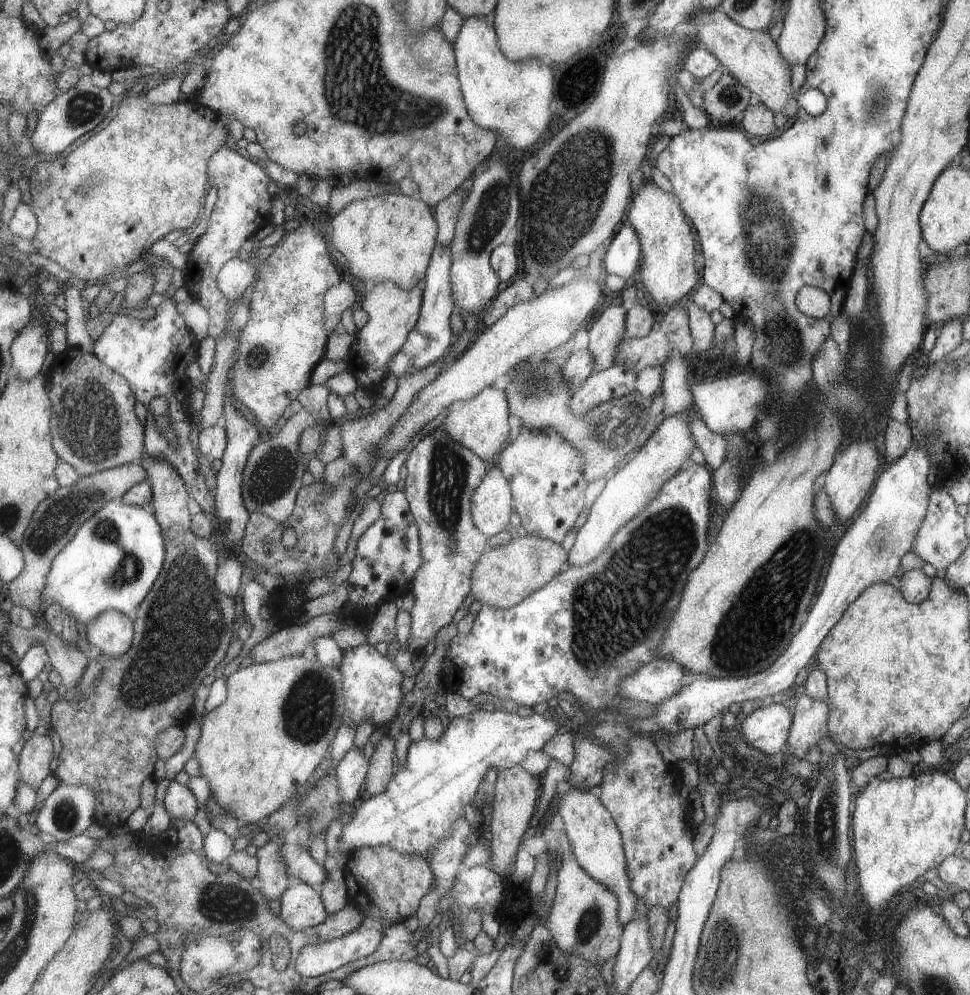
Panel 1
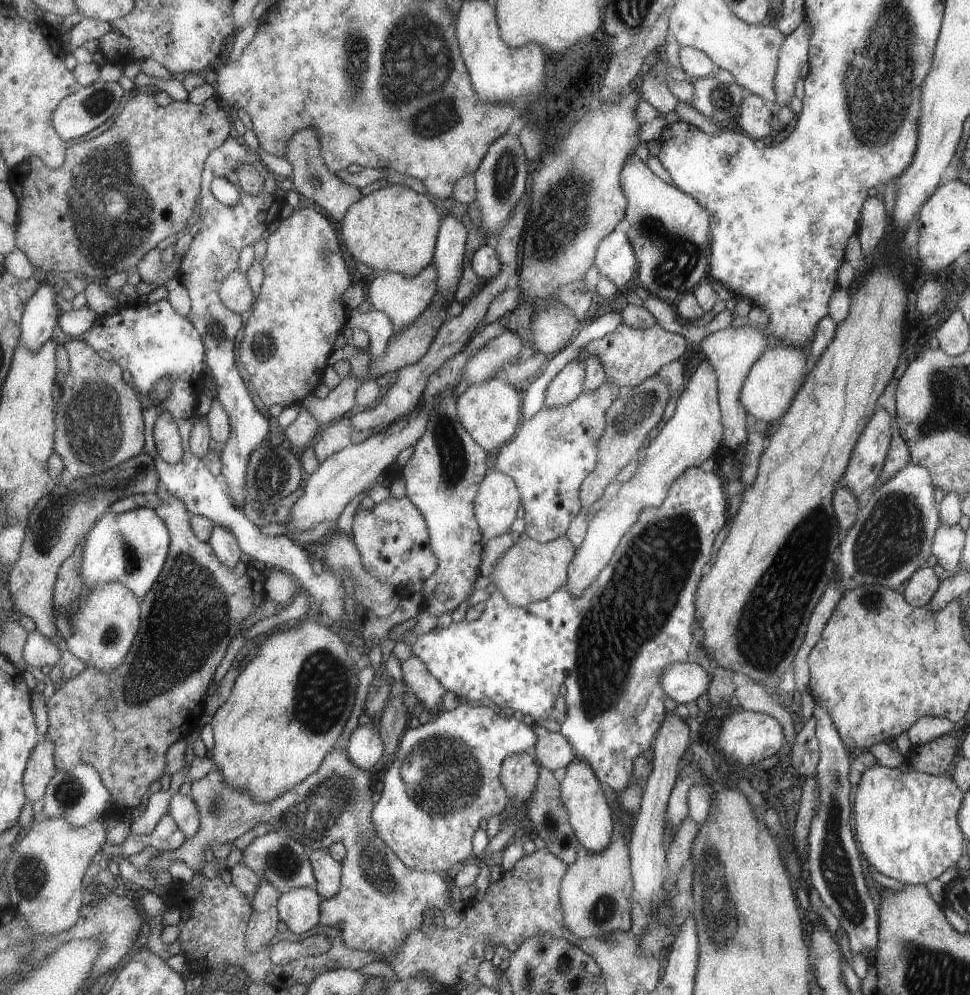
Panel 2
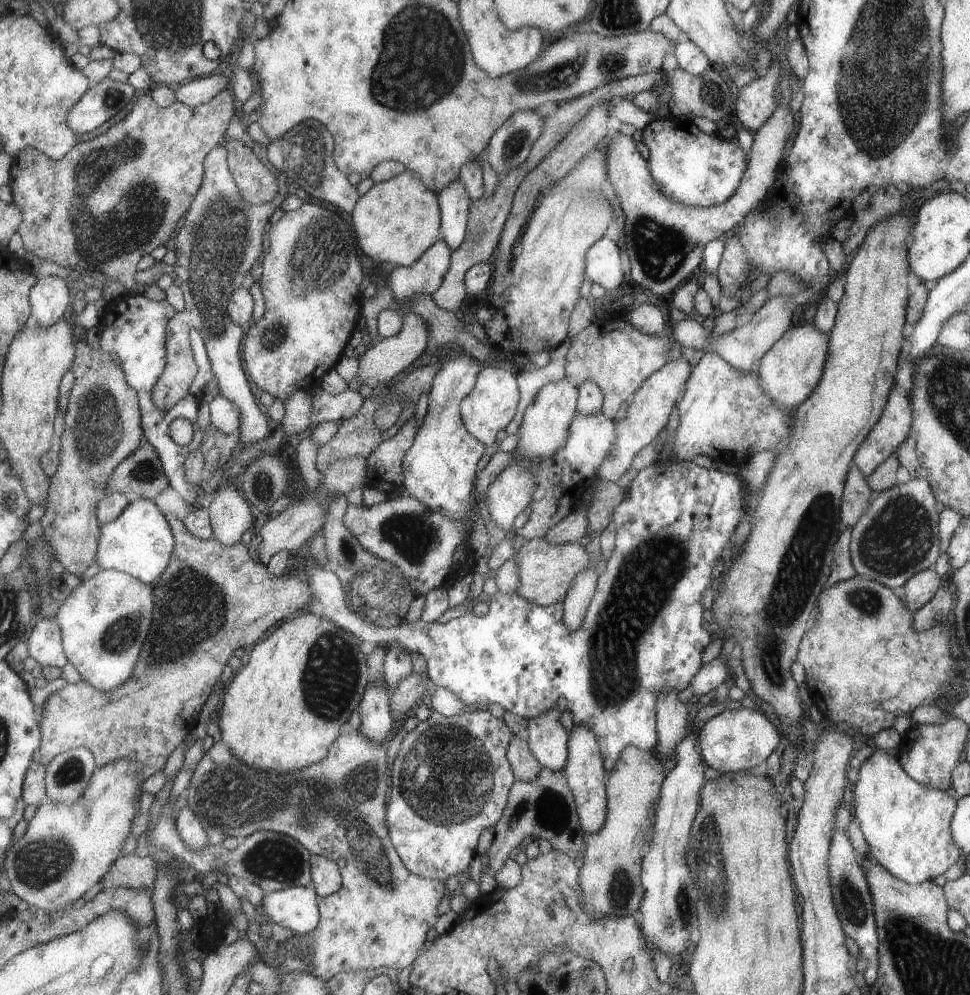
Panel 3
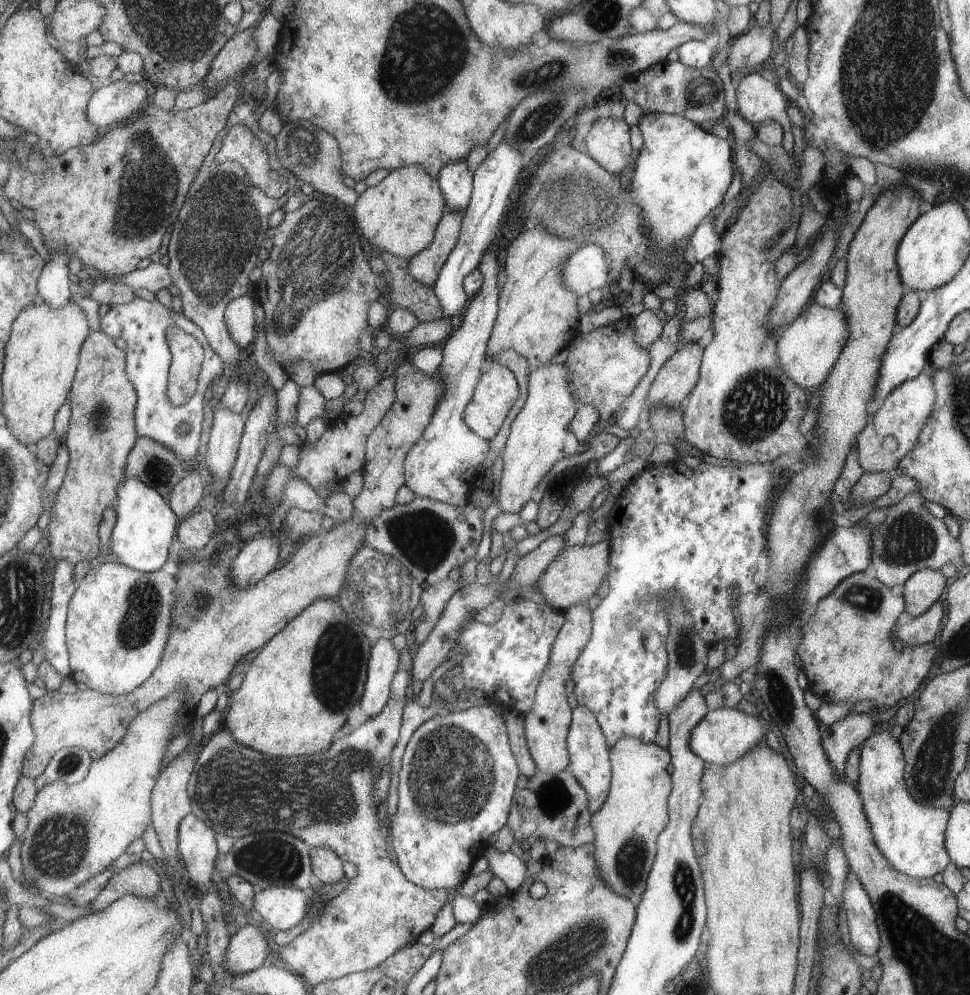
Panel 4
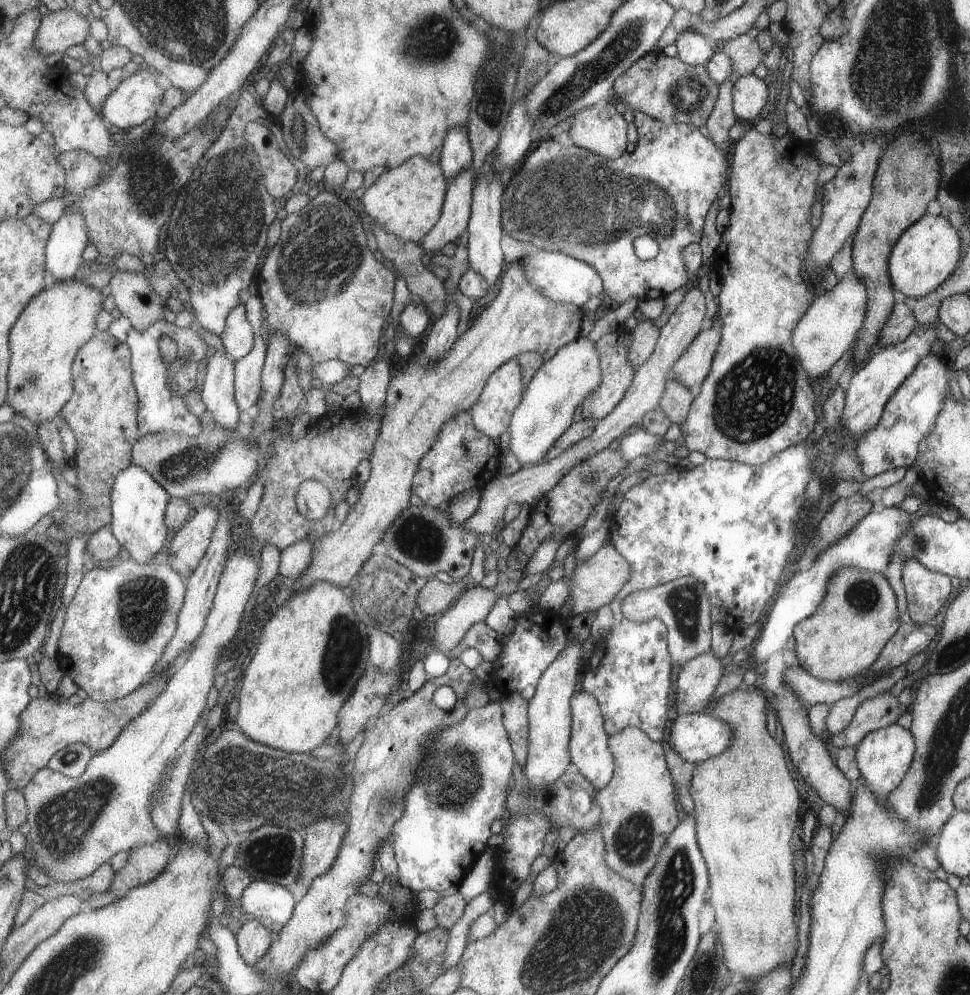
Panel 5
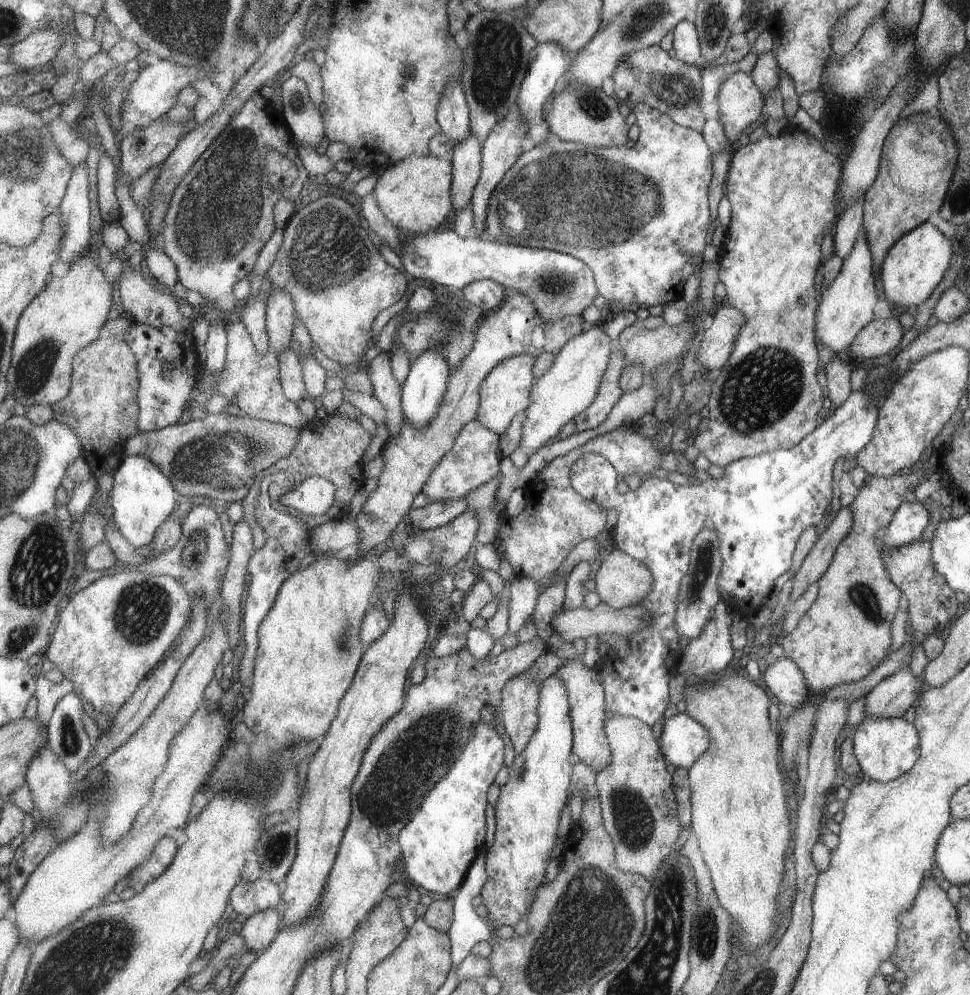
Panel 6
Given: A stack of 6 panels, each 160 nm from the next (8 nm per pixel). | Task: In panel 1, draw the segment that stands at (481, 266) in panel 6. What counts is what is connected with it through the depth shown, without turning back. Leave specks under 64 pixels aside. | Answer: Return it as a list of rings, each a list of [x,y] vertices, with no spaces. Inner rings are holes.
[[[622,226],[610,240],[602,256],[607,274],[616,274],[627,280],[641,262],[641,241],[629,226]]]

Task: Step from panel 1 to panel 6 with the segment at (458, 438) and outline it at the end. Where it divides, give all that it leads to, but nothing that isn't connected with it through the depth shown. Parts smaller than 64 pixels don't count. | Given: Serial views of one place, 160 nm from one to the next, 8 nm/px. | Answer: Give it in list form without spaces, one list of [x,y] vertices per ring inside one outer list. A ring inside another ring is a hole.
[[[530,354],[509,356],[505,360],[501,360],[495,366],[490,374],[482,382],[479,388],[479,413],[477,419],[483,428],[487,428],[489,432],[495,435],[503,434],[509,426],[509,422],[513,420],[513,416],[521,410],[525,410],[525,406],[530,404],[527,400],[529,396],[529,388],[531,388],[531,366],[534,366],[535,359]]]

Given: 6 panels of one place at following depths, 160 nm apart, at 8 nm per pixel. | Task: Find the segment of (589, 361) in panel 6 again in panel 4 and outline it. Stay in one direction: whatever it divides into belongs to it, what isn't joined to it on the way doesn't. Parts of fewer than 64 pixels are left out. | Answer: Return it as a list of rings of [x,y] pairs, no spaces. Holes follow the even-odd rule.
[[[551,363],[529,372],[526,400],[510,424],[509,436],[496,468],[500,470],[495,480],[499,483],[497,504],[501,513],[518,513],[529,500],[531,488],[553,466],[553,462],[586,450],[570,431],[578,403],[569,393],[569,384],[565,363]]]

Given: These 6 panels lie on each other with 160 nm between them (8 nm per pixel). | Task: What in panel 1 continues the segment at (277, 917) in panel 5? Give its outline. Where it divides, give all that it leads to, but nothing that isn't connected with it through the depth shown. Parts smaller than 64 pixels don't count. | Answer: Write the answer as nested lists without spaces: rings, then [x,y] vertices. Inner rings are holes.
[[[306,882],[289,887],[279,900],[283,920],[296,931],[323,924],[330,915],[320,888]]]

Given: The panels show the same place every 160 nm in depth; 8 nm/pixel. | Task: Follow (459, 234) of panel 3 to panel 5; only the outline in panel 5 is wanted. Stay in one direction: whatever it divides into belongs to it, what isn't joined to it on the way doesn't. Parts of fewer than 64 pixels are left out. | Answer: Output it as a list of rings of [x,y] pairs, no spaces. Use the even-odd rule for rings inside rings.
[[[451,128],[445,146],[440,165],[448,180],[457,176],[467,167],[474,166],[474,152],[469,140],[468,128]]]

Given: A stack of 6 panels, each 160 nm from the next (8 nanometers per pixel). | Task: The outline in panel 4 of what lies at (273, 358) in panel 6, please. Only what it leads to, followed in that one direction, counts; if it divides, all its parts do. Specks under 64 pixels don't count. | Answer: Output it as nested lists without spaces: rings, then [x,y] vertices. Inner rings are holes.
[[[246,295],[234,298],[227,307],[226,321],[233,340],[249,352],[258,329],[255,322],[255,299]]]

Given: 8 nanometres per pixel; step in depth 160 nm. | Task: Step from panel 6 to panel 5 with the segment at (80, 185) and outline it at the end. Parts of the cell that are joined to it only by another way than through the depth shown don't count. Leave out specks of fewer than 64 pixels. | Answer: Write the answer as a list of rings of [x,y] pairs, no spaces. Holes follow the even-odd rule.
[[[81,211],[63,212],[53,224],[50,242],[46,248],[50,283],[71,280],[83,262],[83,252],[90,242],[89,229]]]

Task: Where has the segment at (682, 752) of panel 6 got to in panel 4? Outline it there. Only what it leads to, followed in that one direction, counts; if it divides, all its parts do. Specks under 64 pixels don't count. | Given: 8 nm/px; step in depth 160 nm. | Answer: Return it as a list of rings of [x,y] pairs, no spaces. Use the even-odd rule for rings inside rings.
[[[720,708],[707,711],[707,714],[690,730],[688,744],[690,749],[708,764],[731,764],[743,756],[750,748],[764,741],[767,730],[764,714],[753,716],[739,712],[735,708]]]

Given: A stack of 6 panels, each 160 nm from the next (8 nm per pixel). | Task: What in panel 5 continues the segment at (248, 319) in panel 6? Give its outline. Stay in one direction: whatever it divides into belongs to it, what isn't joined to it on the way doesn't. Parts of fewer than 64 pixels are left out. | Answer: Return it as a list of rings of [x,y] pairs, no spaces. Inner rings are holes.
[[[257,334],[253,350],[236,361],[236,401],[241,410],[253,412],[262,396],[262,374],[268,353],[268,342]]]

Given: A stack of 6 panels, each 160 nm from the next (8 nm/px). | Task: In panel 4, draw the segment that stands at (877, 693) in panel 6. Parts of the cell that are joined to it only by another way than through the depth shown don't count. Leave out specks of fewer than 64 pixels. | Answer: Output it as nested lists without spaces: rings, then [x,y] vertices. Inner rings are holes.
[[[849,713],[845,718],[830,724],[822,732],[822,744],[828,761],[843,779],[849,752],[869,738],[875,720],[867,714]]]

